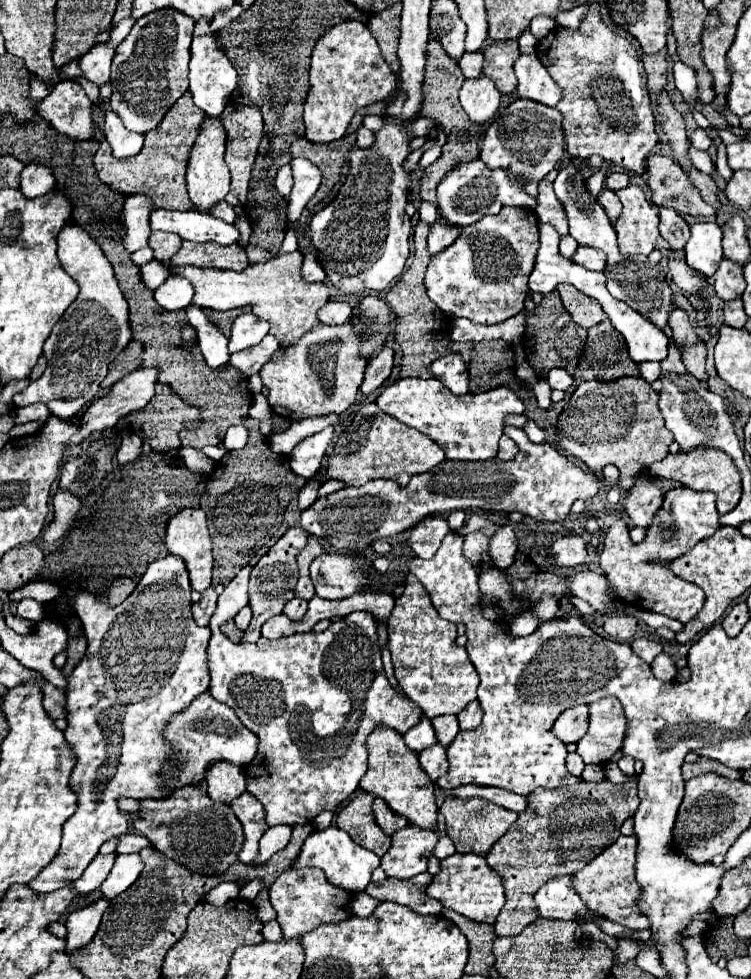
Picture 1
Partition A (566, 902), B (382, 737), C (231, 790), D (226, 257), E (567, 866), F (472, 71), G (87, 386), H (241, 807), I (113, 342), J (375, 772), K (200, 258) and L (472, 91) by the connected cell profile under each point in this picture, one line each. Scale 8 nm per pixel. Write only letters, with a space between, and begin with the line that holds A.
A
B J
C
D K
E
F
G I
H
L

